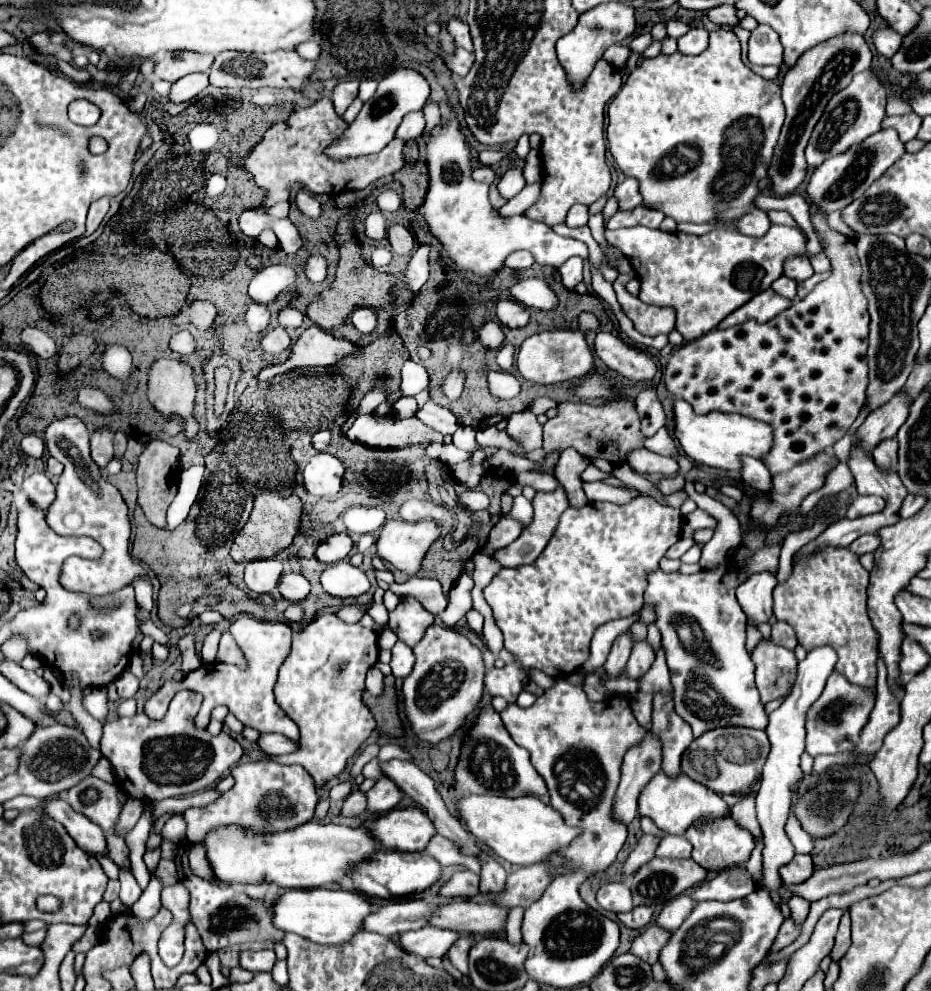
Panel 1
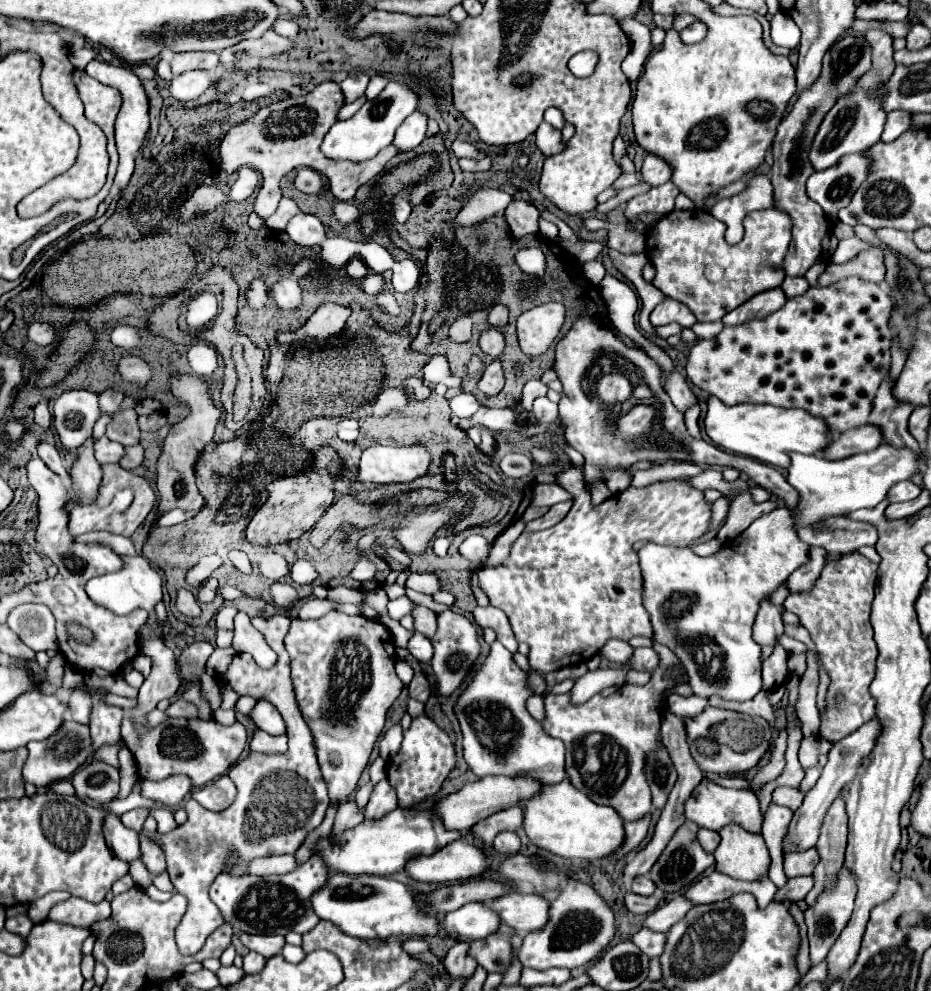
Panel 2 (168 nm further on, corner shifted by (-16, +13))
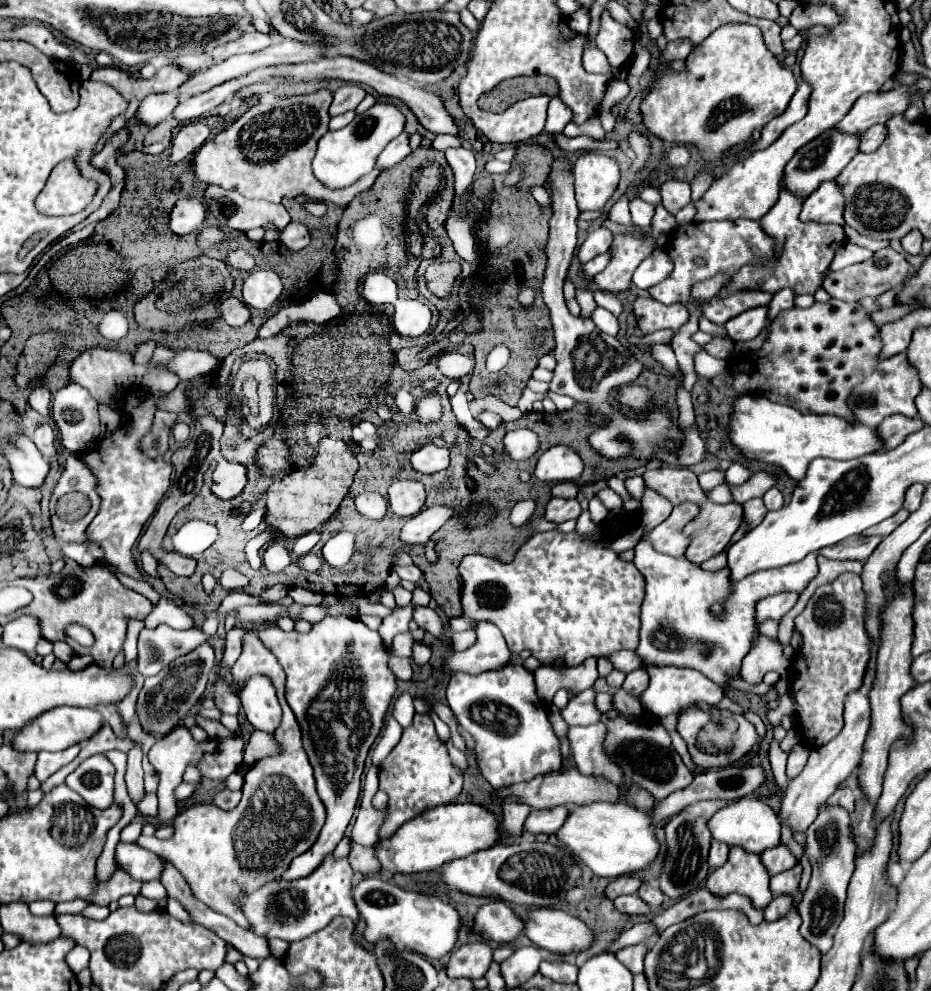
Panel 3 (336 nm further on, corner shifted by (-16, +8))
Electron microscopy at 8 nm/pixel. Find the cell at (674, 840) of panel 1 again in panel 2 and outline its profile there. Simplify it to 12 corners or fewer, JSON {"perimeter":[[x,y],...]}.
{"perimeter":[[700,828],[696,840],[706,852],[714,852],[720,836],[714,830]]}

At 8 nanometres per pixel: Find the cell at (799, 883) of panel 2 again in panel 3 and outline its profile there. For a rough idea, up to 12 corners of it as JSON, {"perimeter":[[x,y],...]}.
{"perimeter":[[774,897],[764,909],[764,921],[778,921],[792,907],[792,897]]}

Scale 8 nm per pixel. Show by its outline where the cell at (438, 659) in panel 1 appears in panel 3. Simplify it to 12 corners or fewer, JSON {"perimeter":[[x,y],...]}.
{"perimeter":[[416,607],[412,619],[444,641],[446,617],[430,607]]}

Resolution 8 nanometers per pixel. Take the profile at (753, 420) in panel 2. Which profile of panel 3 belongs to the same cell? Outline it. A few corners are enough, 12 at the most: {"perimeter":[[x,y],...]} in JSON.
{"perimeter":[[742,395],[730,439],[796,481],[816,457],[856,459],[876,429]]}

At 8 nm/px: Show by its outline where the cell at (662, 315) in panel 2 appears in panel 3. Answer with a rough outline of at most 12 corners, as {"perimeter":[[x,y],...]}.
{"perimeter":[[652,297],[634,301],[644,335],[678,331],[688,321],[682,303],[662,305]]}

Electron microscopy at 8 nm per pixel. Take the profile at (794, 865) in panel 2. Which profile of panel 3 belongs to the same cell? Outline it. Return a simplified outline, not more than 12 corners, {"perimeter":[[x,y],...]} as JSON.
{"perimeter":[[796,865],[770,879],[772,895],[798,891],[802,867]]}

